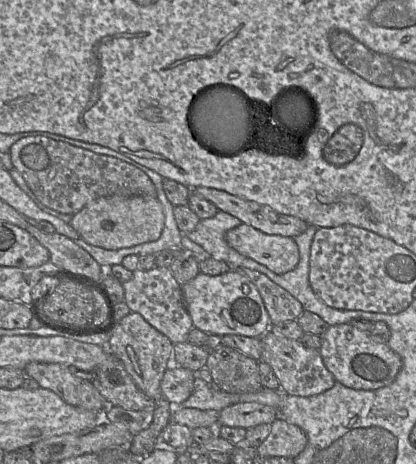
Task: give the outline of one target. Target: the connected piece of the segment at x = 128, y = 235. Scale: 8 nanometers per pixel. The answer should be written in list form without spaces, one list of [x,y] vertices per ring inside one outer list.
[[[110,196],[88,203],[73,215],[70,225],[88,244],[116,250],[158,240],[164,223],[163,206],[156,197]]]

